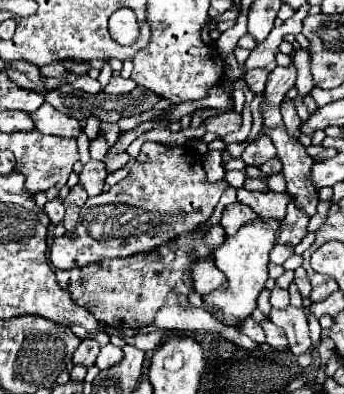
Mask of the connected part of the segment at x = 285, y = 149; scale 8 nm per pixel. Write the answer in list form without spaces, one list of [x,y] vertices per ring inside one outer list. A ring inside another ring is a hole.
[[[278,106],[272,110],[264,110],[264,128],[278,150],[278,158],[284,164],[282,172],[286,176],[286,192],[308,216],[312,216],[318,204],[318,190],[312,186],[312,182],[308,182],[308,170],[314,160],[308,156],[298,138],[292,138],[288,134]]]

